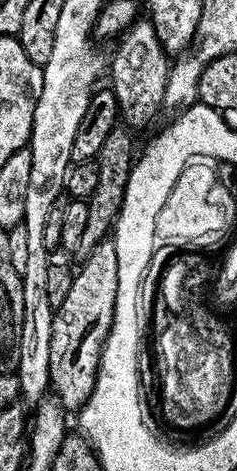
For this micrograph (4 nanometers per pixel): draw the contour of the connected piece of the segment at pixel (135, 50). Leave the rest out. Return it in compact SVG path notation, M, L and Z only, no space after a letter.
M138 19L121 34L114 58L108 61L109 88L114 90L118 101L120 121L131 131L142 129L163 108L164 87L170 74L171 58L163 49L160 39L156 39L154 24L149 19Z

